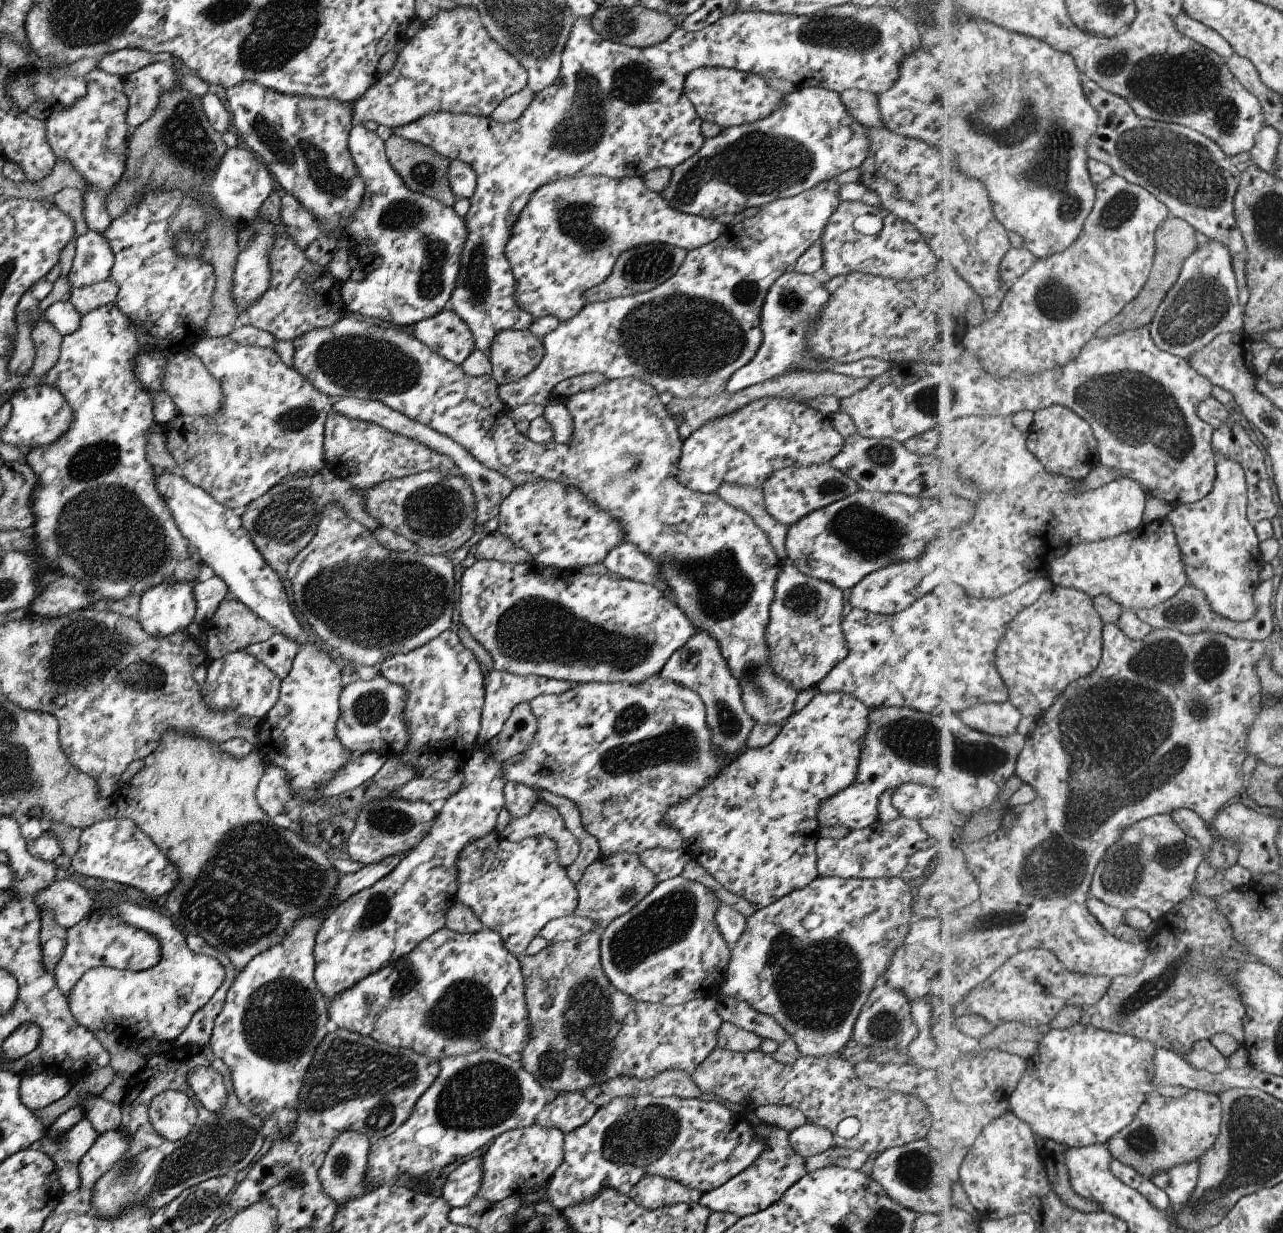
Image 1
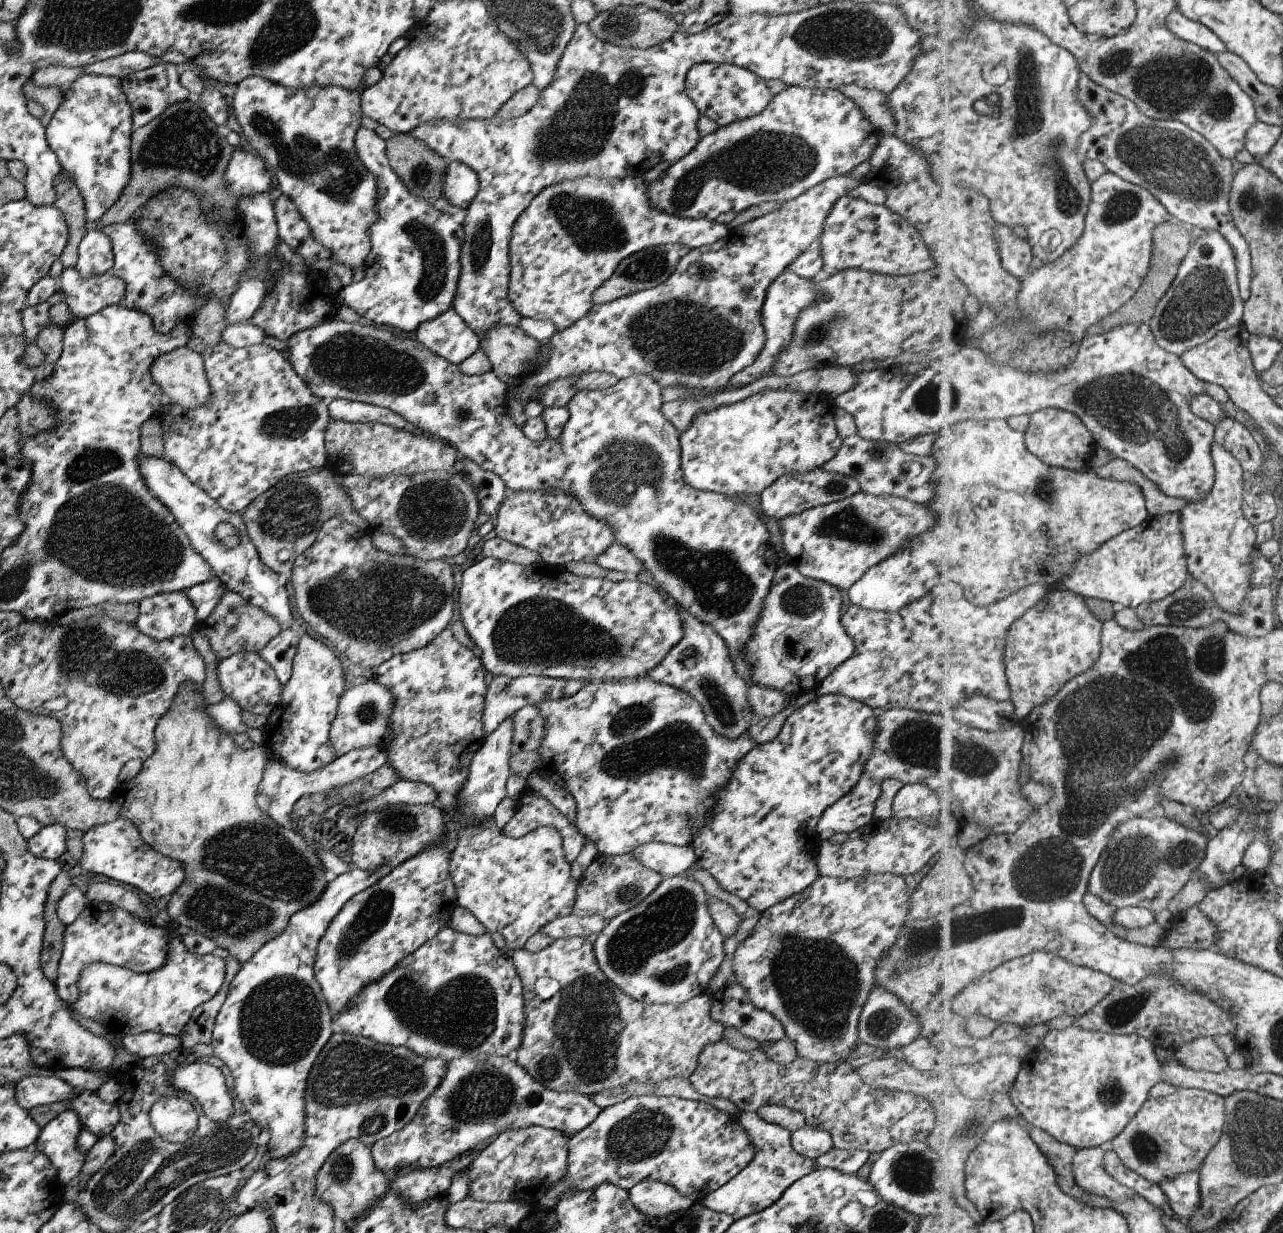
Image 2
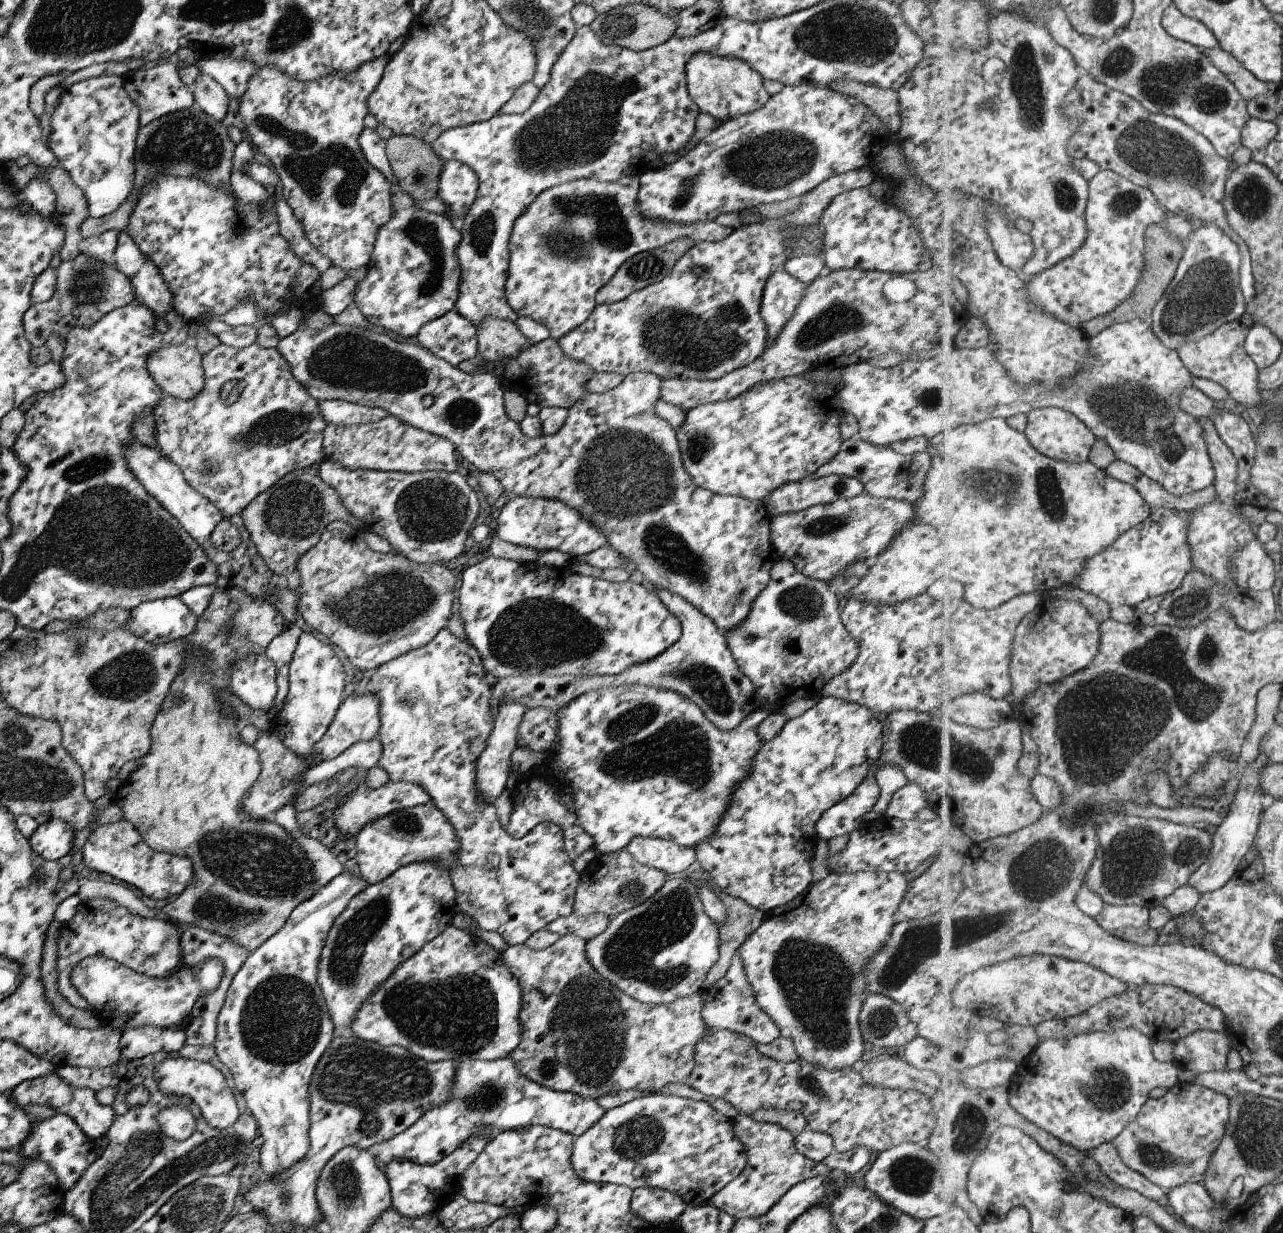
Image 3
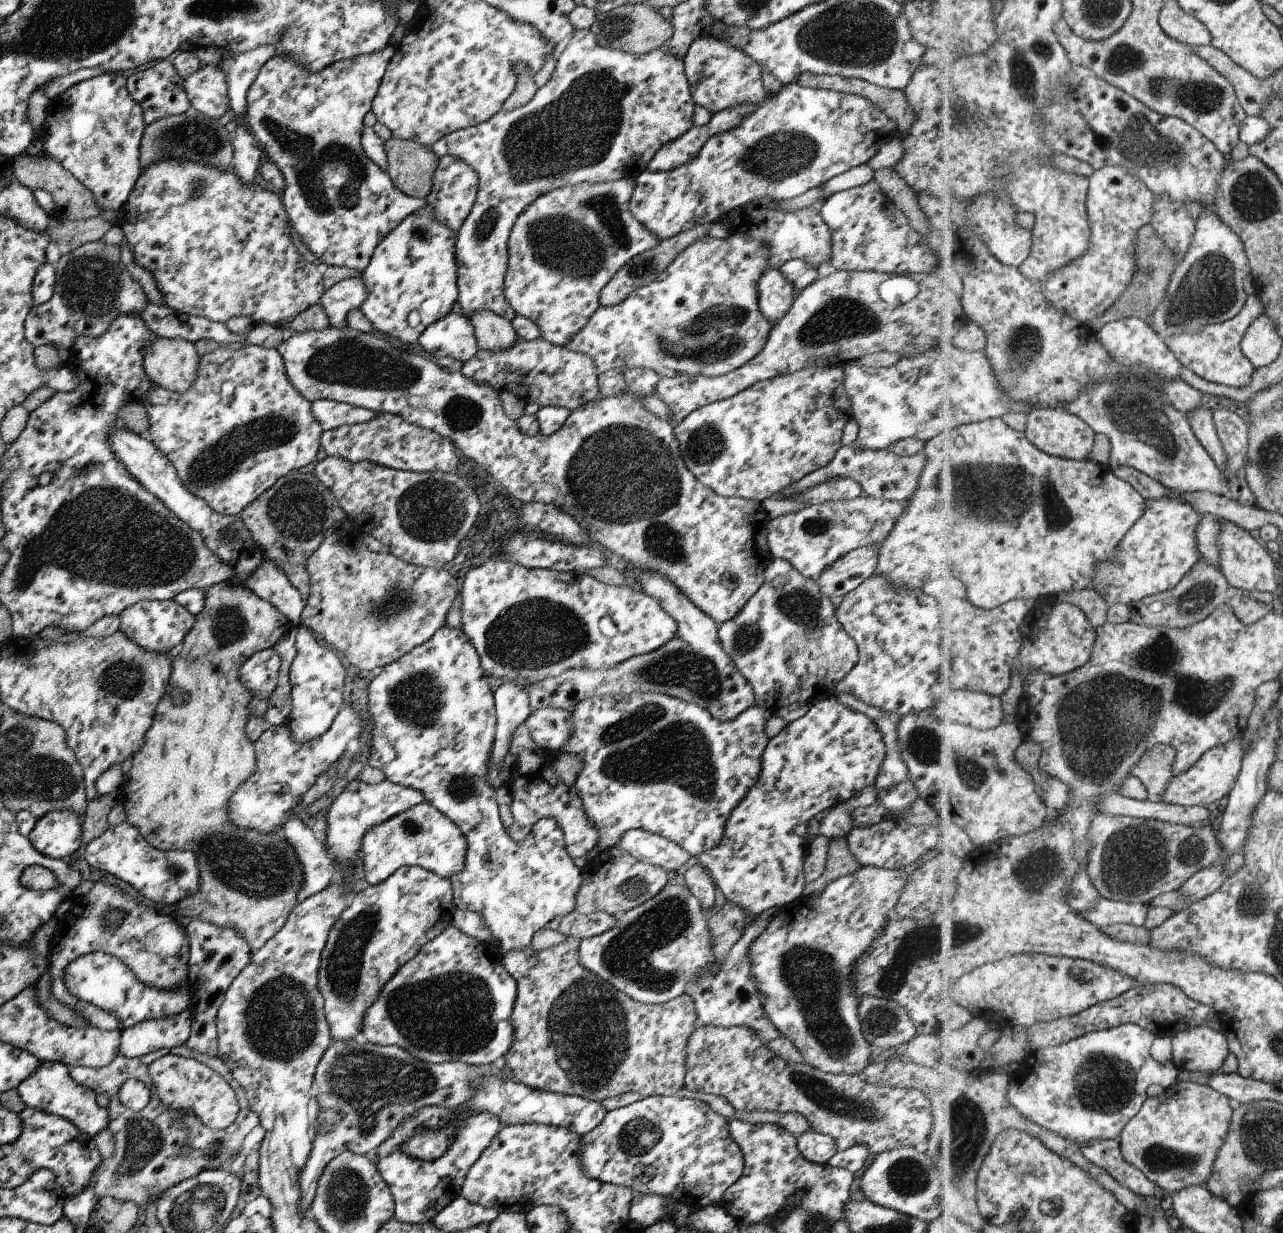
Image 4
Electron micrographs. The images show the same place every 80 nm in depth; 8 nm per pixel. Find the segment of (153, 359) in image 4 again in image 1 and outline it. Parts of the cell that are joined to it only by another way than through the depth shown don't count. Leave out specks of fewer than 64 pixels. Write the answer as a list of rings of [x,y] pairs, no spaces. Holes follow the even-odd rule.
[[[182,350],[175,354],[170,354],[165,362],[165,372],[163,372],[163,380],[161,380],[161,388],[176,408],[179,417],[184,416],[213,416],[217,410],[221,410],[221,386],[219,382],[207,372],[205,366],[194,356],[189,350]]]

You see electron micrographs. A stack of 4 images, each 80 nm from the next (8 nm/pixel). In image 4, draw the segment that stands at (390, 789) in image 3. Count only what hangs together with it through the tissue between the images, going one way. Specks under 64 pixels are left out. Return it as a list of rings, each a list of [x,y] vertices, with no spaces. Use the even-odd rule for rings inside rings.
[[[359,779],[348,782],[344,790],[332,800],[325,815],[325,840],[323,844],[337,869],[336,878],[341,882],[347,883],[349,881],[349,878],[343,879],[340,876],[339,863],[357,859],[362,836],[366,830],[381,824],[397,813],[406,811],[423,800],[424,798],[418,790],[393,784],[387,779],[383,779],[377,784],[366,784]]]

